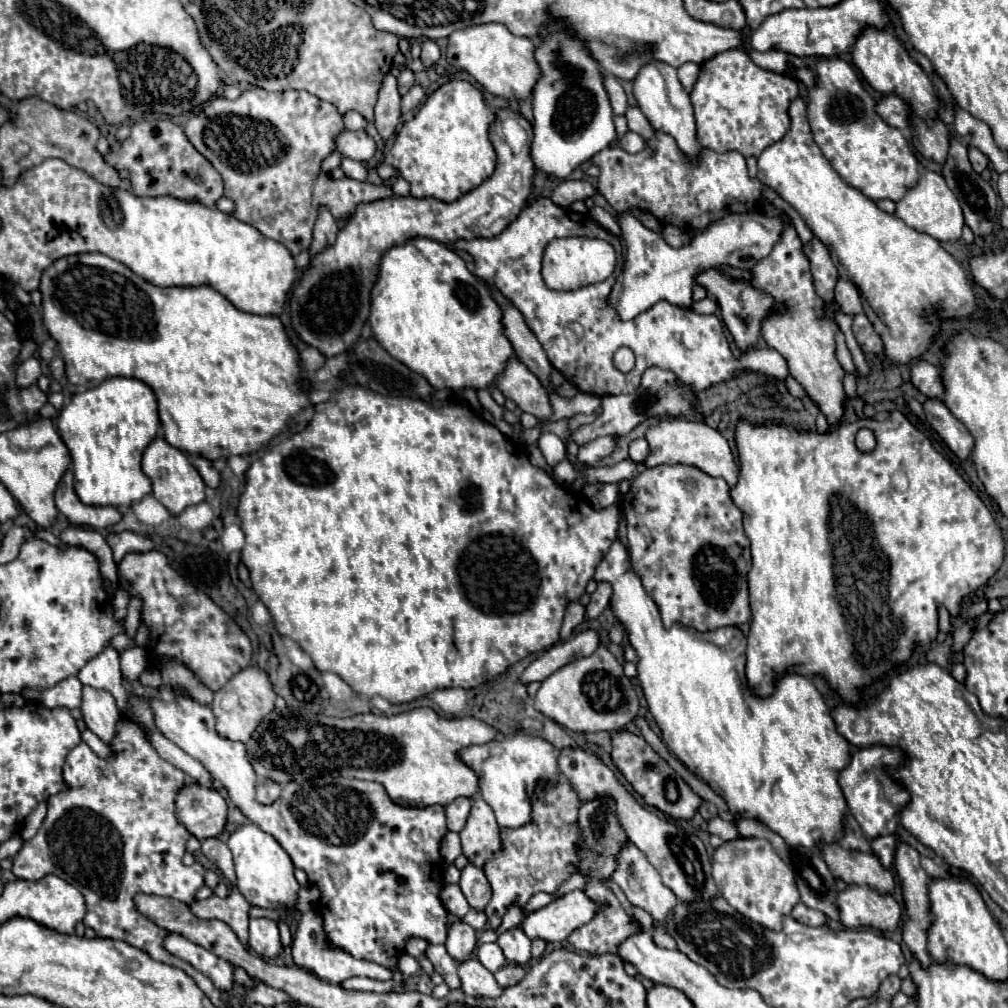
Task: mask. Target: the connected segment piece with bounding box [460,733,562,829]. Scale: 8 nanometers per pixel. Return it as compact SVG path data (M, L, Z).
M516 733L506 739L496 739L488 745L474 745L460 753L462 761L470 765L480 779L480 793L494 809L500 827L516 829L532 821L532 793L536 789L552 789L560 783L558 751L540 737Z

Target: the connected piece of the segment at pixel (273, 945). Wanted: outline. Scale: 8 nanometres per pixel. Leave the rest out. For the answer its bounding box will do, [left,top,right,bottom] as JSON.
[250,919,280,961]

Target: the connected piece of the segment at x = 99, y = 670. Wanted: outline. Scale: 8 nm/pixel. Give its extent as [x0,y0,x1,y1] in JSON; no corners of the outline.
[78,655,128,713]

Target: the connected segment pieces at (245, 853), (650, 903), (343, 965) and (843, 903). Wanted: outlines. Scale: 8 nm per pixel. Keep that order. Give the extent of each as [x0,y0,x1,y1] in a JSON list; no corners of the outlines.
[[228,823,300,909],[612,841,678,923],[292,911,392,985],[838,885,902,933]]

